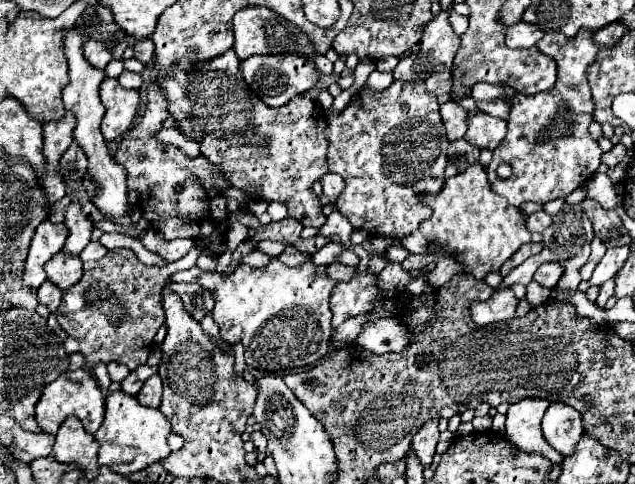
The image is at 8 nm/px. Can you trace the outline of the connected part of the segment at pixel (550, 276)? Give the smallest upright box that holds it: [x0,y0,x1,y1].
[534,263,564,289]

